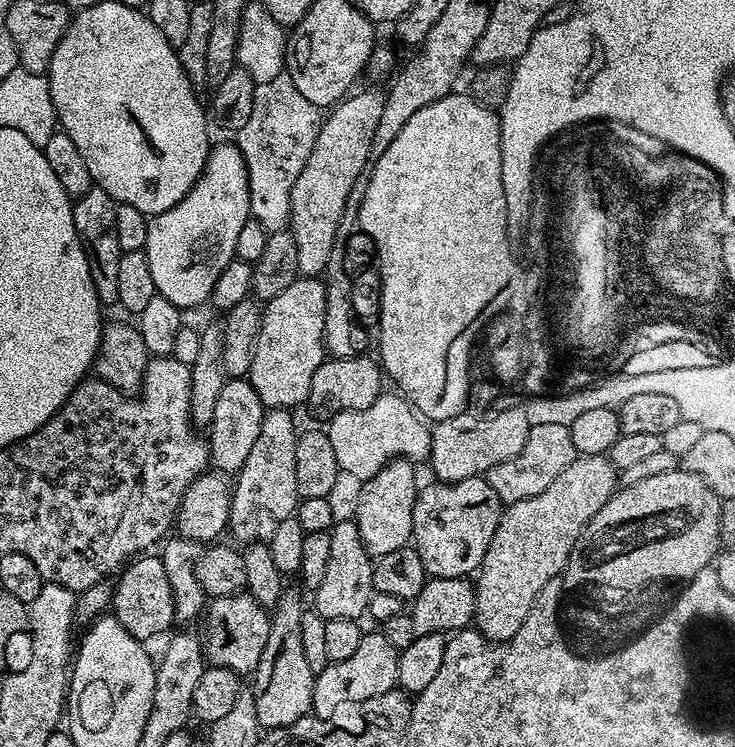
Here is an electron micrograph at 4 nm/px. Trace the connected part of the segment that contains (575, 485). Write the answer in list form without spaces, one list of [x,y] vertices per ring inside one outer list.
[[[577,455],[576,460],[570,462],[570,466],[566,466],[566,470],[562,470],[562,474],[558,474],[558,478],[554,478],[554,482],[550,482],[550,486],[546,486],[546,490],[542,490],[542,494],[534,494],[534,498],[526,498],[522,502],[514,502],[513,504],[507,505],[507,507],[501,511],[498,530],[494,530],[494,538],[490,538],[490,546],[486,550],[486,554],[482,558],[479,569],[474,576],[474,587],[476,590],[474,627],[476,631],[481,632],[489,642],[499,642],[501,640],[514,638],[514,634],[518,634],[522,630],[522,626],[528,622],[530,610],[536,606],[538,594],[544,591],[544,587],[547,586],[547,584],[553,583],[553,581],[563,573],[570,550],[574,550],[574,542],[582,534],[582,530],[588,525],[590,518],[594,518],[594,514],[598,514],[598,510],[602,510],[602,506],[606,506],[606,502],[612,497],[613,492],[617,491],[617,488],[618,469],[614,467],[607,455]]]

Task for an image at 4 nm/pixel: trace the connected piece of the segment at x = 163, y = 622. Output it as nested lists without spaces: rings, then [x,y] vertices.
[[[141,554],[124,565],[114,580],[110,612],[133,638],[141,642],[149,642],[162,635],[175,622],[178,609],[174,590],[170,590],[166,566],[162,566],[159,555]]]

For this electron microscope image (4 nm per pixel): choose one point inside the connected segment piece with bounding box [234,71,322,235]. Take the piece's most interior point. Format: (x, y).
(275, 142)

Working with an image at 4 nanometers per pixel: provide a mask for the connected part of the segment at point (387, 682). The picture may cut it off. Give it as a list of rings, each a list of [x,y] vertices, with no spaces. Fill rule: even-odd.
[[[365,631],[362,643],[353,656],[342,658],[342,662],[329,662],[326,670],[316,673],[312,712],[324,720],[332,720],[343,704],[358,706],[363,700],[378,698],[378,694],[393,691],[397,687],[399,661],[398,649],[386,642],[383,631]]]

